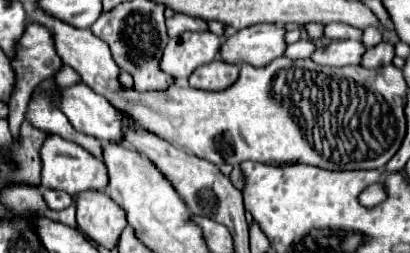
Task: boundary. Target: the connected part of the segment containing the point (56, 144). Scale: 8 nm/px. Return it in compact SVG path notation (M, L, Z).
M48 135L42 149L42 185L46 189L62 189L70 195L76 195L82 189L106 189L108 185L108 173L102 159L92 157L84 147L62 139L60 135Z

